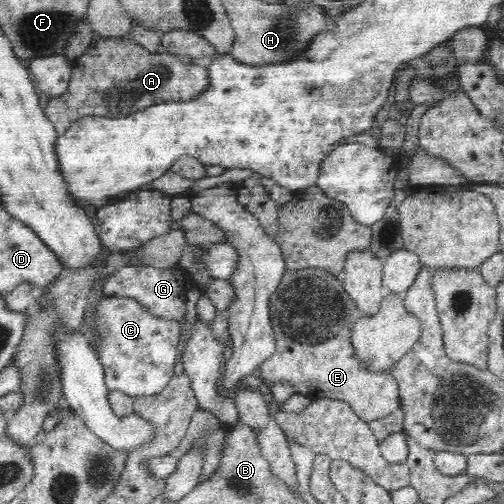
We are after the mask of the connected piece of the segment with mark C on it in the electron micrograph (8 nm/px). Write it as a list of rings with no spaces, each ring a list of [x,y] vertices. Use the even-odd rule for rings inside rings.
[[[103,296],[96,306],[94,319],[97,353],[104,367],[105,383],[109,391],[120,391],[131,397],[160,394],[174,376],[181,324],[172,319],[156,317],[146,311],[138,301],[126,297]]]

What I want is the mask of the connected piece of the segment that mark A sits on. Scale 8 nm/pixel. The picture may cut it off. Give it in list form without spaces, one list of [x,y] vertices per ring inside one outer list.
[[[105,38],[90,45],[74,62],[68,89],[64,95],[50,98],[44,115],[62,136],[74,122],[86,116],[120,119],[154,104],[196,99],[209,88],[210,82],[207,68],[197,61],[170,53],[150,53],[127,38]]]

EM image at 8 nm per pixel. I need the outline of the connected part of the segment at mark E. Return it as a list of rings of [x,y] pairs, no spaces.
[[[321,268],[286,270],[270,300],[275,353],[260,366],[265,389],[288,382],[311,401],[333,398],[348,402],[364,421],[386,418],[400,407],[399,388],[390,371],[367,370],[352,348],[354,324],[363,314],[336,276]]]

